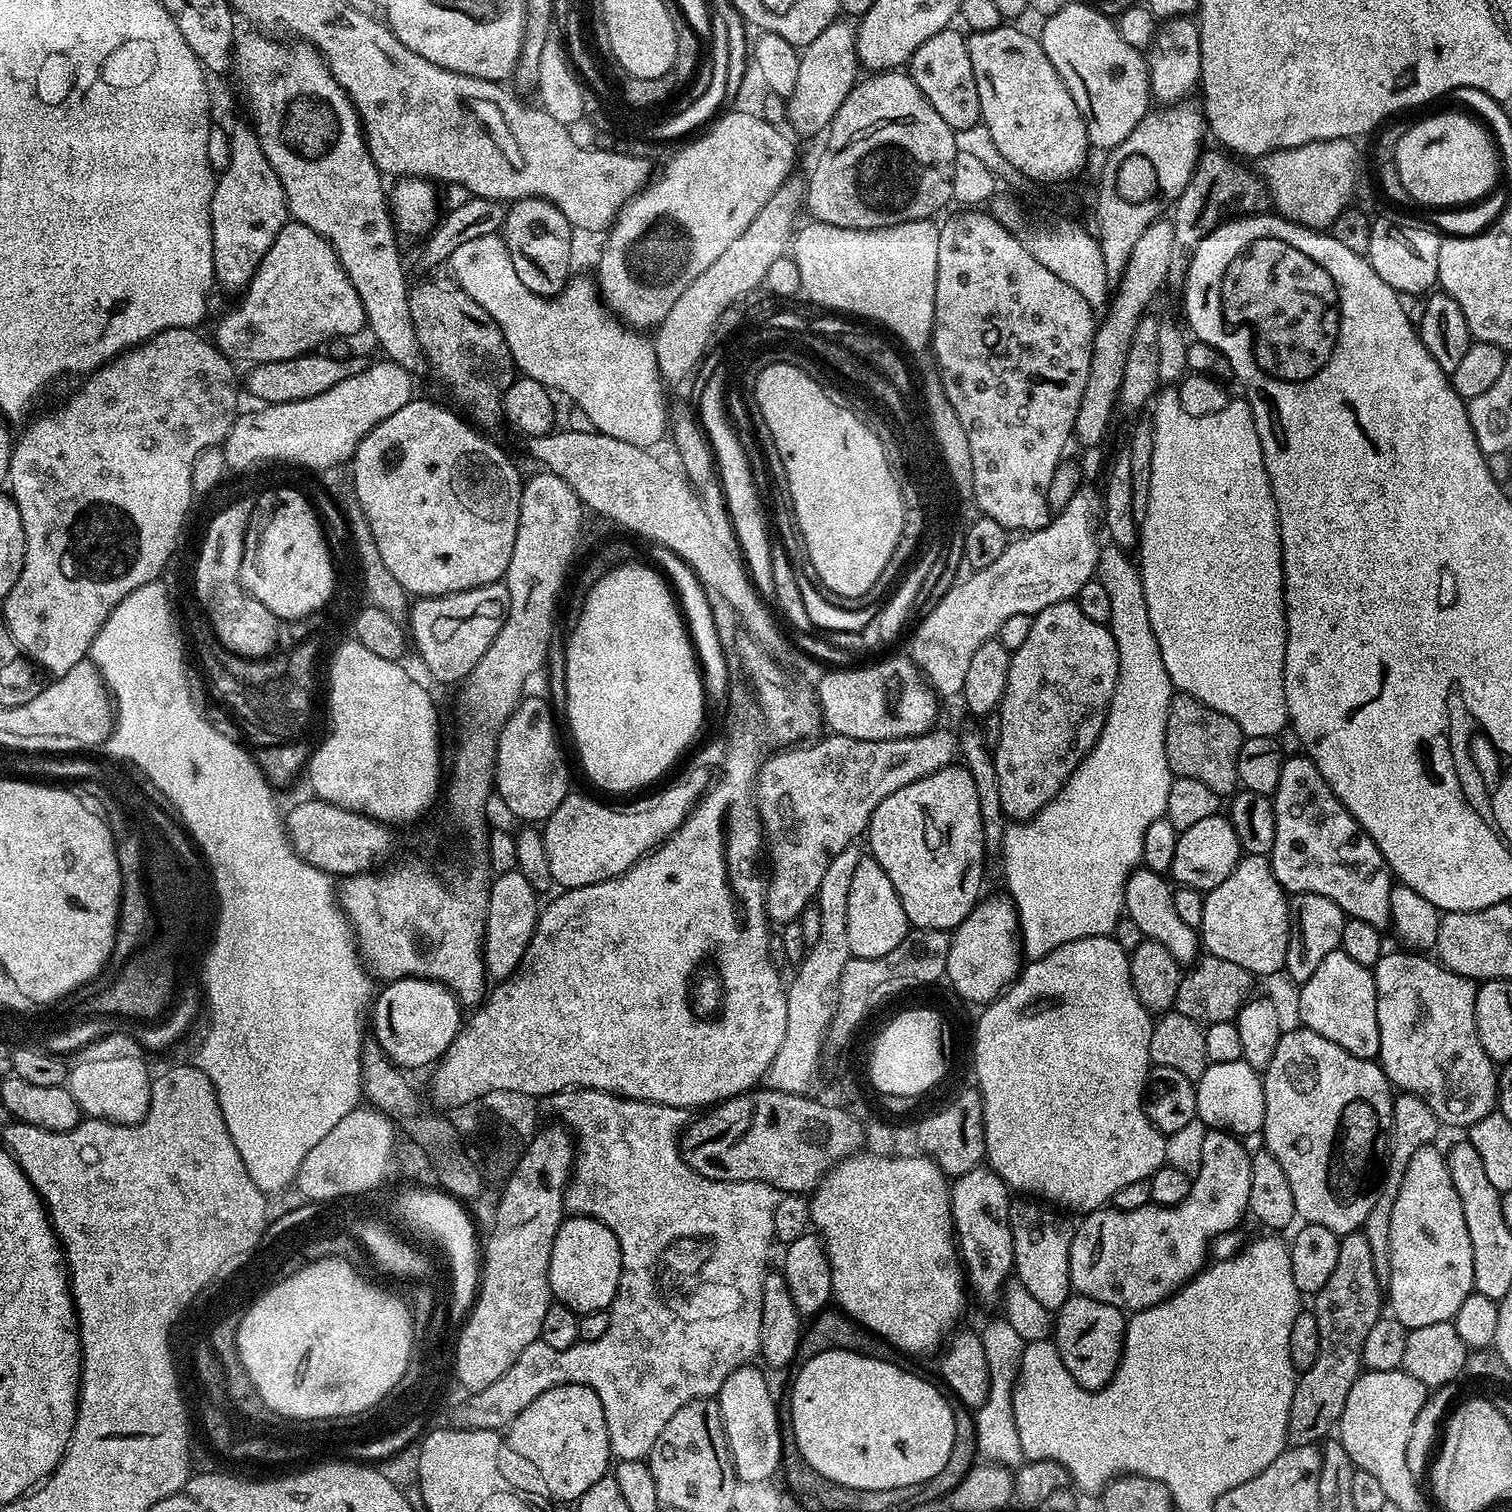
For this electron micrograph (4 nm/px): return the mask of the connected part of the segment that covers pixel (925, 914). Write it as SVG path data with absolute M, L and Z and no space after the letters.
M949 766L908 786L894 790L874 810L866 831L871 859L886 870L886 878L894 882L894 890L906 910L913 929L933 928L948 932L957 928L981 899L980 882L984 878L986 851L982 818L979 817L978 793L974 778L963 766Z

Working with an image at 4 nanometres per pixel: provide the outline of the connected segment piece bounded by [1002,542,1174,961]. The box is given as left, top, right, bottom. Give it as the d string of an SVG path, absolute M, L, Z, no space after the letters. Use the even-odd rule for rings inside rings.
M1108 542L1101 547L1100 560L1096 564L1096 576L1102 586L1106 586L1106 594L1110 594L1107 625L1112 630L1120 663L1116 689L1108 703L1100 737L1084 755L1084 761L1073 770L1072 777L1041 812L1031 820L1009 823L1004 831L1002 857L1004 880L1008 883L1006 892L1016 905L1022 952L1029 961L1042 958L1047 952L1078 938L1115 933L1116 921L1125 911L1124 886L1128 873L1143 861L1146 830L1150 822L1165 815L1166 798L1170 798L1174 777L1166 758L1166 722L1174 689L1162 662L1158 638L1154 638L1154 626L1150 626L1140 569L1128 556L1125 549Z

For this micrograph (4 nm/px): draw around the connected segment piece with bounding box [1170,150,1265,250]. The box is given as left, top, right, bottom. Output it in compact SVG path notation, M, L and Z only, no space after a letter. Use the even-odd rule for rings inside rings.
M1201 151L1199 158L1196 159L1194 170L1190 174L1190 182L1186 182L1186 190L1174 201L1176 213L1170 216L1174 238L1176 239L1177 249L1191 250L1196 243L1208 235L1217 224L1221 223L1225 215L1224 207L1228 204L1231 196L1244 196L1247 192L1265 191L1264 181L1260 179L1255 171L1243 168L1227 151L1220 152Z

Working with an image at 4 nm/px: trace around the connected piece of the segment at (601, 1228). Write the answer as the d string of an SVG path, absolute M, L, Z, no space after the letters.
M575 1214L569 1215L561 1222L554 1238L554 1246L550 1250L548 1267L552 1295L559 1303L577 1314L611 1309L612 1299L618 1290L620 1271L623 1269L618 1238L614 1238L614 1234L606 1225L590 1216Z

